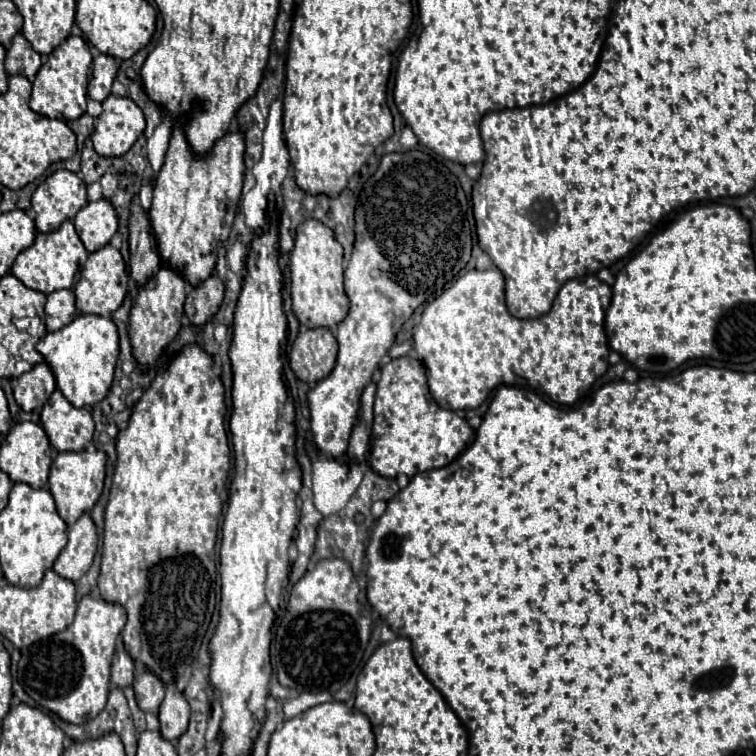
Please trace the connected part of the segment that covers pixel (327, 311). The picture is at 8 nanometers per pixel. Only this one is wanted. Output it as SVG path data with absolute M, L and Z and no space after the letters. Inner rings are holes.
M305 219L295 233L291 251L291 303L295 317L305 327L333 329L349 311L349 299L343 291L343 247L333 231L317 219Z

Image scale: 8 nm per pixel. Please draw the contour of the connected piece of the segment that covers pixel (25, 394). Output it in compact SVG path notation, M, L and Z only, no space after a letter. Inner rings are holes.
M45 361L23 373L13 385L15 399L23 411L39 411L51 391L55 391L55 375Z

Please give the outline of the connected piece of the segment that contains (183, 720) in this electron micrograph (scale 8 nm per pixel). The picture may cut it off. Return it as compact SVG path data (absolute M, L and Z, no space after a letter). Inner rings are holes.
M171 681L167 685L167 693L165 693L165 699L159 707L159 721L161 721L161 735L165 739L171 739L171 741L177 741L187 725L189 725L189 703L185 699L185 695L177 689L175 681Z

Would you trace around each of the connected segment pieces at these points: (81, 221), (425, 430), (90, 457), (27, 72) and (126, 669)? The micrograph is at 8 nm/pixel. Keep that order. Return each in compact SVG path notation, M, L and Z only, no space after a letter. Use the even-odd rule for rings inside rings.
M107 199L89 201L85 207L79 209L73 223L89 253L105 247L117 231L117 215Z
M397 357L381 369L375 395L375 421L367 453L369 467L383 477L407 475L449 465L475 439L473 429L455 411L441 409L429 395L425 367L411 357Z
M85 449L85 451L63 451L51 463L49 491L53 493L55 503L57 503L57 511L67 525L73 525L85 511L91 511L93 505L97 503L97 499L103 491L105 461L107 461L107 457L103 451Z
M17 33L11 41L11 47L7 49L5 71L9 75L25 75L29 81L33 81L39 67L41 55L31 47L31 43L27 43L27 39L21 33Z
M119 639L117 649L115 649L115 657L113 657L113 663L111 663L111 681L117 687L131 685L133 683L133 669L135 669L135 663L129 657L123 641Z

